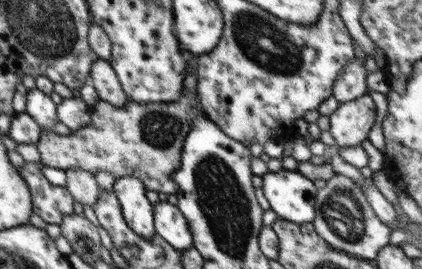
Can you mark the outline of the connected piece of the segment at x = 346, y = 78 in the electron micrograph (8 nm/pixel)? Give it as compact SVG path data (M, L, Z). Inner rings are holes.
M353 57L353 60L343 67L343 72L337 76L333 83L333 98L336 98L339 103L344 103L367 94L368 88L365 83L367 75L365 62Z

